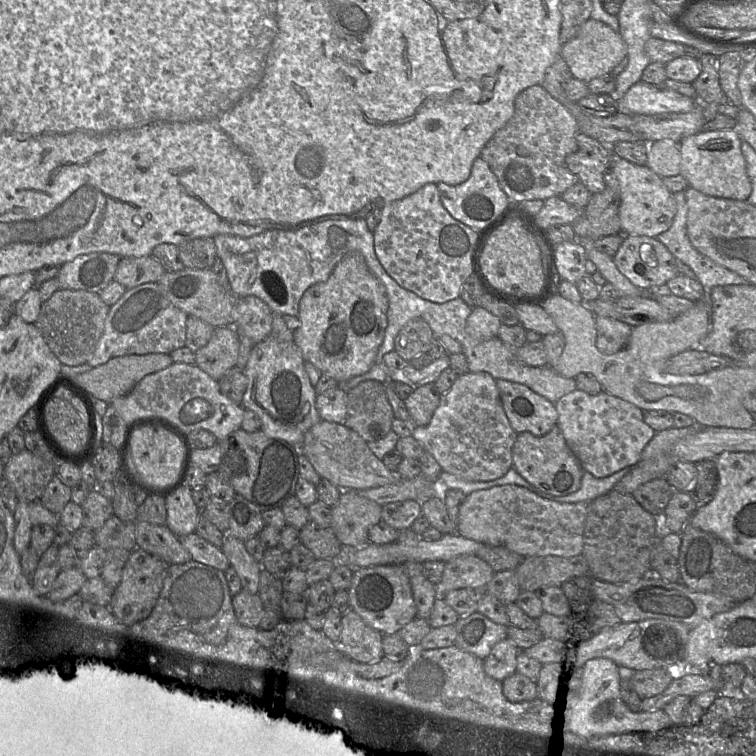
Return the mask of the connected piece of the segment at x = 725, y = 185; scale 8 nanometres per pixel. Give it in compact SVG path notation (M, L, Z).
M735 130L701 131L678 143L681 172L689 187L716 198L746 201L752 192L746 162L741 151L742 138Z

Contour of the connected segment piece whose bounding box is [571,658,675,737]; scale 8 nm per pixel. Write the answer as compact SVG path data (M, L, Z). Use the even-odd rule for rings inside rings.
M608 658L592 660L583 671L585 691L578 705L571 709L571 731L582 737L595 737L630 732L653 732L673 725L664 710L632 711L621 697L619 666Z

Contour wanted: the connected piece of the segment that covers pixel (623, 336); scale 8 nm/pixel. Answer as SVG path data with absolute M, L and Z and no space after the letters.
M595 316L596 346L605 354L613 354L624 348L630 338L632 327L619 320Z

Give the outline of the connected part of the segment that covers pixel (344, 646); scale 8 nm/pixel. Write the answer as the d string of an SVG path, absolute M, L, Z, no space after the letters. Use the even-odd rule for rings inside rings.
M352 608L342 614L339 640L341 651L358 663L373 663L383 658L383 634L369 626Z

